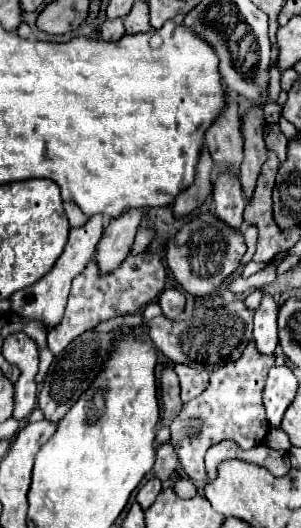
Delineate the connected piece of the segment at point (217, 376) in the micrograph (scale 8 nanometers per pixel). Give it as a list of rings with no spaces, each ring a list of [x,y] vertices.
[[[249,344],[239,360],[217,368],[211,374],[207,390],[195,400],[187,402],[179,418],[171,422],[171,444],[175,446],[179,462],[191,480],[205,480],[205,452],[209,446],[221,440],[235,440],[243,450],[247,450],[261,444],[269,434],[269,422],[263,406],[263,386],[273,364],[273,356],[263,356],[255,350],[255,344]]]

